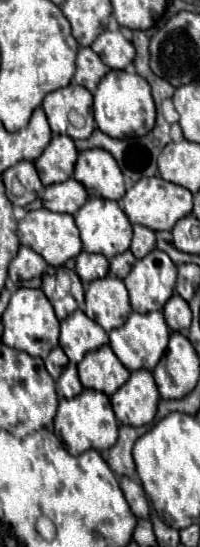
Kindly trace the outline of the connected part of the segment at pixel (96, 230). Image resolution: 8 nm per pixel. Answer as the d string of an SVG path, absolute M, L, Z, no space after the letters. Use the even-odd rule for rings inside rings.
M89 199L75 213L75 223L81 231L83 251L101 253L111 259L131 245L131 223L117 201Z

